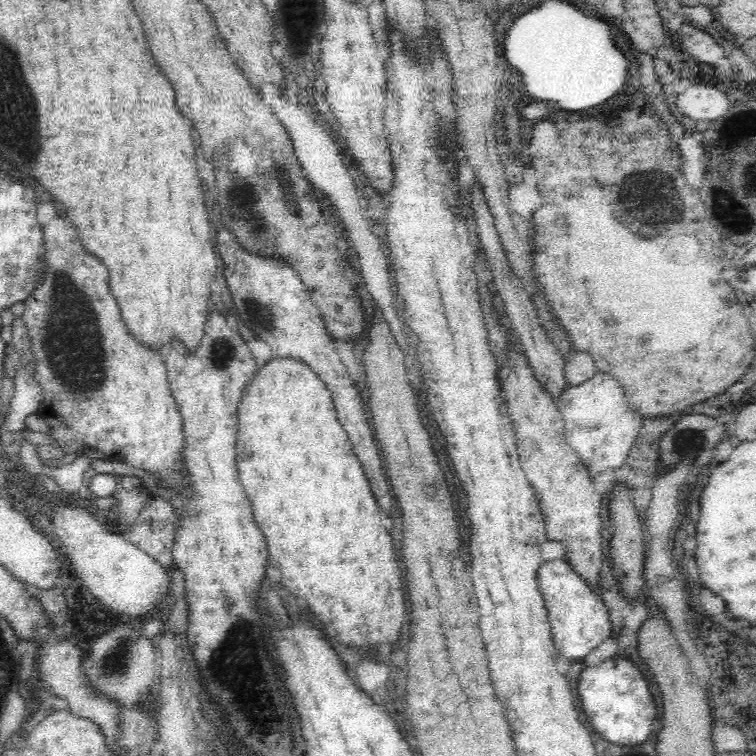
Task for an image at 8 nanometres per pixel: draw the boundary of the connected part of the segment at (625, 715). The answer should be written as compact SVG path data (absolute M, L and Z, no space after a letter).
M610 657L598 666L584 668L580 672L578 694L591 728L612 744L644 744L652 734L652 722L658 718L654 696L642 671L626 657Z

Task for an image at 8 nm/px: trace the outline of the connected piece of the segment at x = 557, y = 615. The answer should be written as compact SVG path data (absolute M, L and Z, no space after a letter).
M564 558L543 562L536 571L536 584L547 610L553 643L562 657L575 662L611 636L609 612L602 598L568 567Z

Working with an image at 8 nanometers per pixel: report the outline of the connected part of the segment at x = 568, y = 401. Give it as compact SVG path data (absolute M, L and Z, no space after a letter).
M596 374L580 386L564 390L558 402L557 407L565 424L568 444L588 466L592 480L604 470L617 469L629 462L631 449L643 419L634 410L630 410L624 394L620 384L610 374Z

